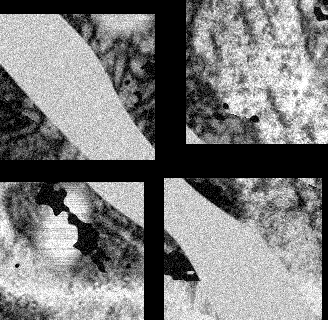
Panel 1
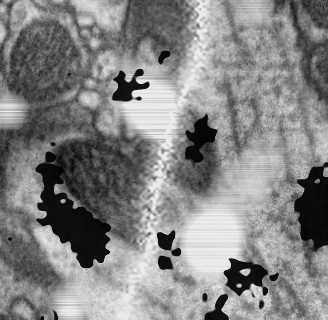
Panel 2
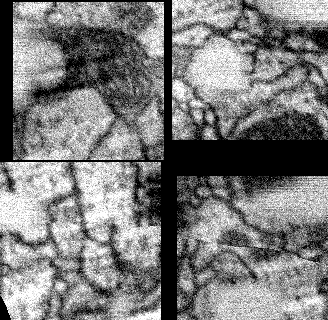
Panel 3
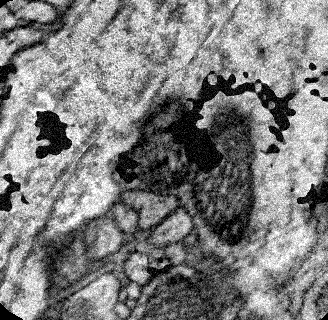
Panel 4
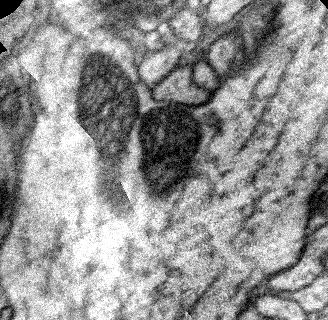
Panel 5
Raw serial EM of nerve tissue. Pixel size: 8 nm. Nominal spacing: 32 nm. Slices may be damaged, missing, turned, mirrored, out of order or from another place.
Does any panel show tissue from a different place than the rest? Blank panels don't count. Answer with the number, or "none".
3

